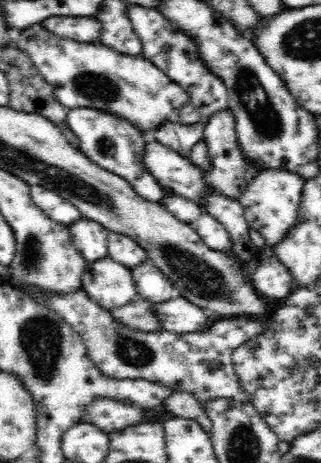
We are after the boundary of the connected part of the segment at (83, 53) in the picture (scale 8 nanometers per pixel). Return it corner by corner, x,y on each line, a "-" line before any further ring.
33,24
30,28
21,31
18,49
24,51
36,69
38,74
54,88
55,97
60,104
68,108
95,108
102,112
108,112
119,116
132,123
138,131
142,131
146,137
160,125
174,123
180,125
193,125
200,123
201,114
191,104
188,93
178,84
172,82
168,75
164,74
155,64
140,55
123,55
113,48
94,43
81,43
72,39
59,37
47,31
41,24

